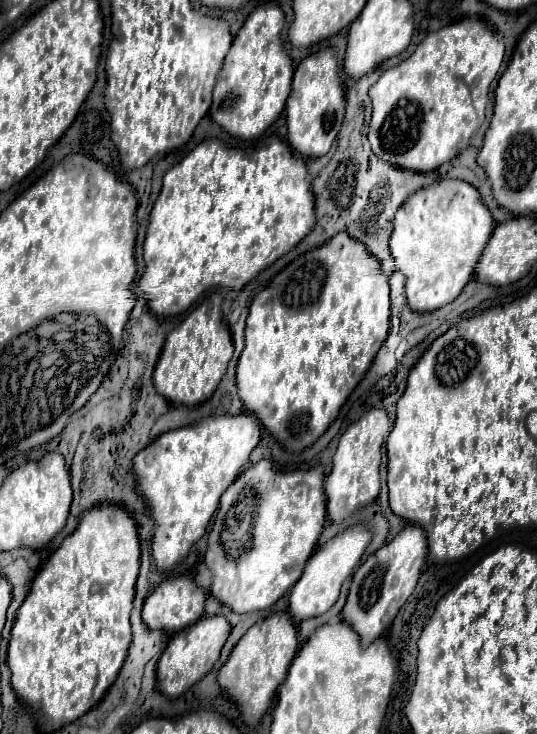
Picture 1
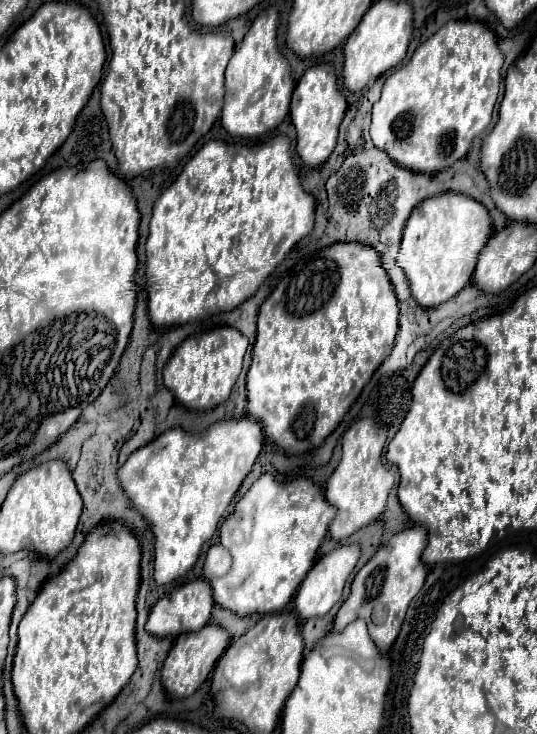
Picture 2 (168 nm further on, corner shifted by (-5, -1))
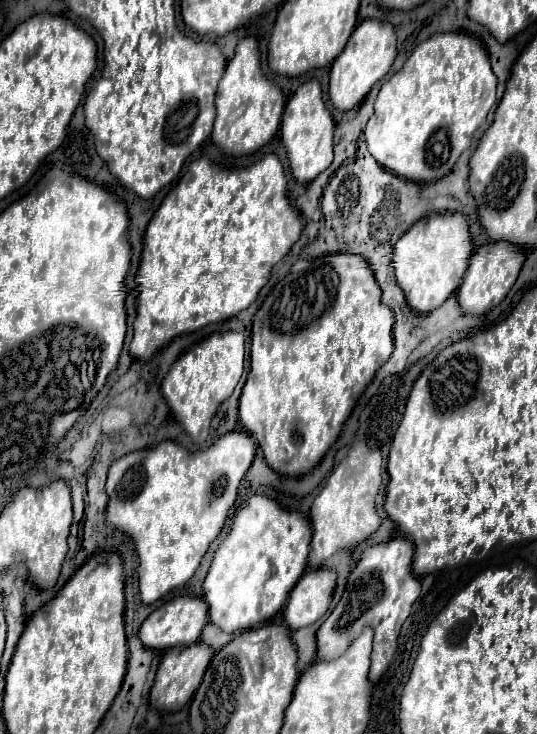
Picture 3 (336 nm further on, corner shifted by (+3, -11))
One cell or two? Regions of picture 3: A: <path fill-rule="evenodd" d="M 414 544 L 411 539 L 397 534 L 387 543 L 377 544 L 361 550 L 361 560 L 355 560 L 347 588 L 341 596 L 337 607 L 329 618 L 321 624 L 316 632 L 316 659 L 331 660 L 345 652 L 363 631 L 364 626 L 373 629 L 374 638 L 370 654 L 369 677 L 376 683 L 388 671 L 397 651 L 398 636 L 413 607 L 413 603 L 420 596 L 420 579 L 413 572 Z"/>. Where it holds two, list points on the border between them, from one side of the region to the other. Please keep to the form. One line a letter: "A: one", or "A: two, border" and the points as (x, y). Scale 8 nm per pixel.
A: one

